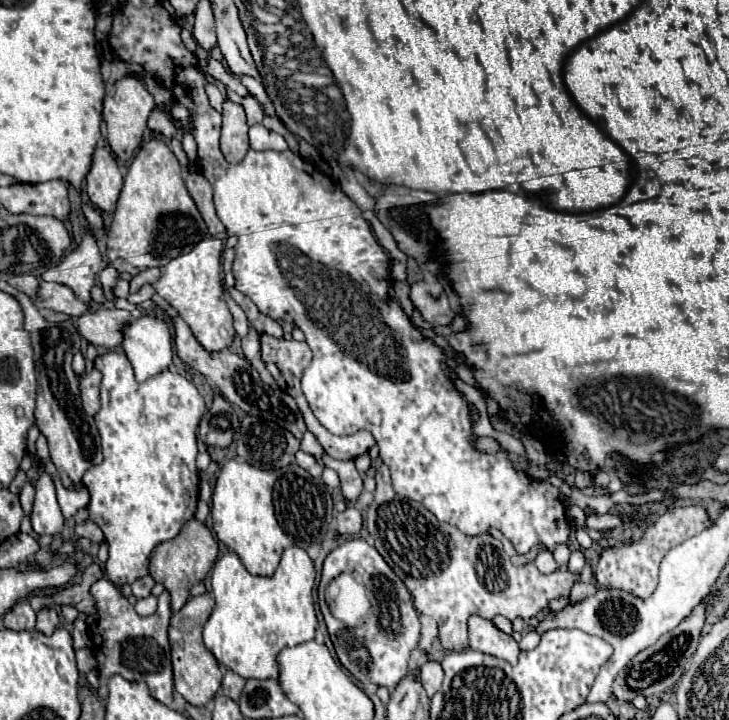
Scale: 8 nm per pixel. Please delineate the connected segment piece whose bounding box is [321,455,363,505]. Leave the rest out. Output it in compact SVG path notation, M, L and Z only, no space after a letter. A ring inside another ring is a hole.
M323 455L321 459L327 467L337 471L337 475L341 479L341 493L343 493L345 501L353 505L359 499L361 491L363 491L363 479L361 479L359 471L355 469L355 463L353 461L337 461L329 455Z

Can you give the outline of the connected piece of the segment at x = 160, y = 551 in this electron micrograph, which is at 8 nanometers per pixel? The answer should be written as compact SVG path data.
M197 517L189 519L189 523L183 525L181 533L171 539L171 541L165 541L161 545L157 545L153 549L153 557L151 557L151 577L165 585L165 589L171 593L171 609L173 613L181 611L181 607L187 603L189 599L189 589L203 581L205 575L209 573L209 569L213 567L215 559L219 555L219 545L213 537L213 533L209 531L209 527L205 523L201 523Z

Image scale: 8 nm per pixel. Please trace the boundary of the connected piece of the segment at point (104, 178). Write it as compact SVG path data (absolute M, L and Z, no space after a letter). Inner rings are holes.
M97 147L93 153L93 165L87 173L85 183L93 207L103 213L113 213L121 193L123 177L113 155L105 147Z

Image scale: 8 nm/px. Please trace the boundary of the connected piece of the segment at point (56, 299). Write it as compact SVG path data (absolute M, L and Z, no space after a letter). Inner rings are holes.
M41 281L41 295L37 295L33 303L37 309L51 309L51 311L65 313L71 317L79 317L89 309L87 303L75 299L69 287L59 285L59 283L45 283L45 281Z

